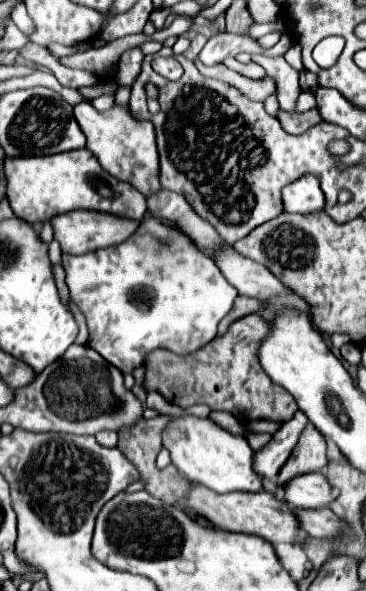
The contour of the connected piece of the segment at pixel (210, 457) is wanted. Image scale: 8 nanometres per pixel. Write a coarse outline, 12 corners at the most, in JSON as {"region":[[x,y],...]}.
{"region":[[170,417],[174,467],[216,493],[262,491],[248,441]]}

